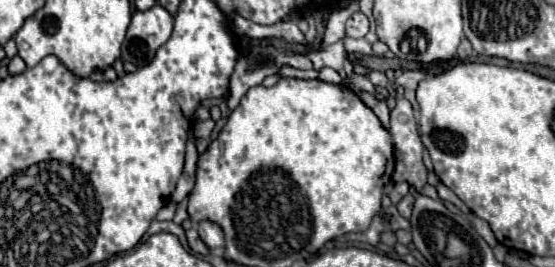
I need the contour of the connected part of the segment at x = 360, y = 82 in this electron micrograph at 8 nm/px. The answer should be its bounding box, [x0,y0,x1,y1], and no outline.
[350,74,384,100]

